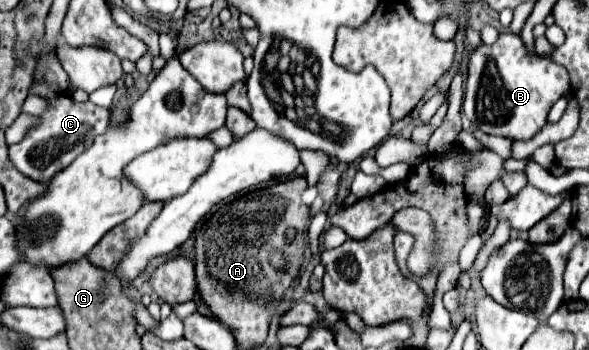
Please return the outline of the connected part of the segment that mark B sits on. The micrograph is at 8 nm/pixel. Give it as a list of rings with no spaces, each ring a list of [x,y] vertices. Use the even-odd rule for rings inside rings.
[[[499,32],[493,46],[479,44],[467,54],[463,112],[481,132],[531,140],[545,126],[549,108],[569,92],[567,70],[549,58],[529,56],[521,38],[511,32]]]

